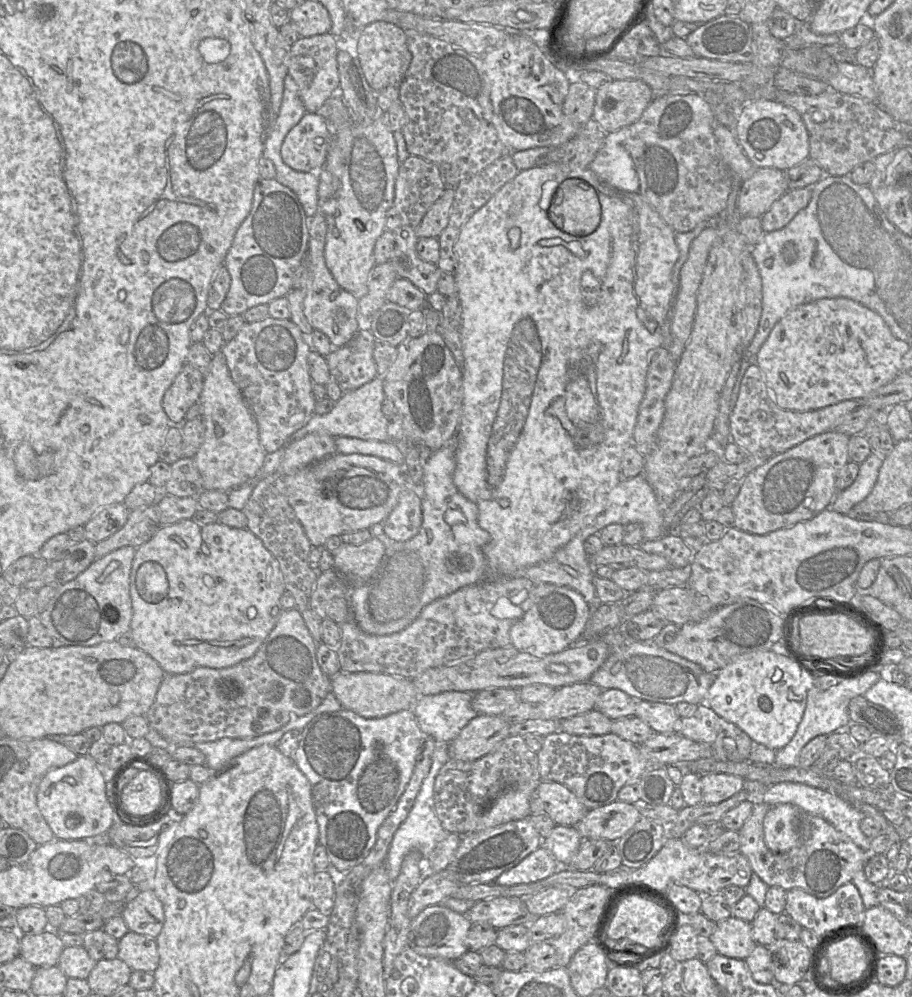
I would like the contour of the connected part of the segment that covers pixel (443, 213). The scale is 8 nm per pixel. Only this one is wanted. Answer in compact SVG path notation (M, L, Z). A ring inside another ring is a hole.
M446 188L443 194L429 208L416 228L418 239L438 238L449 221L450 210L454 201L455 189Z

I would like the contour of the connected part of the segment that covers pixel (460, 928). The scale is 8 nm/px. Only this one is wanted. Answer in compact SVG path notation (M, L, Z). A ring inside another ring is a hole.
M434 904L412 918L408 934L409 944L419 955L453 961L468 951L465 939L472 925L464 913L453 911L442 904Z

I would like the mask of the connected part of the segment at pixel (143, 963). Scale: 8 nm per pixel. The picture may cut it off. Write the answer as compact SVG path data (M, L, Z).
M129 931L119 940L117 958L124 961L132 971L154 972L159 965L159 953L156 938Z

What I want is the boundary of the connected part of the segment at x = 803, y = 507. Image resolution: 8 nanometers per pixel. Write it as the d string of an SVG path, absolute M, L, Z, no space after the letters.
M836 431L815 435L772 456L747 474L741 481L738 495L730 505L734 513L734 527L763 535L810 520L830 507L837 493L836 479L849 462L849 438Z

